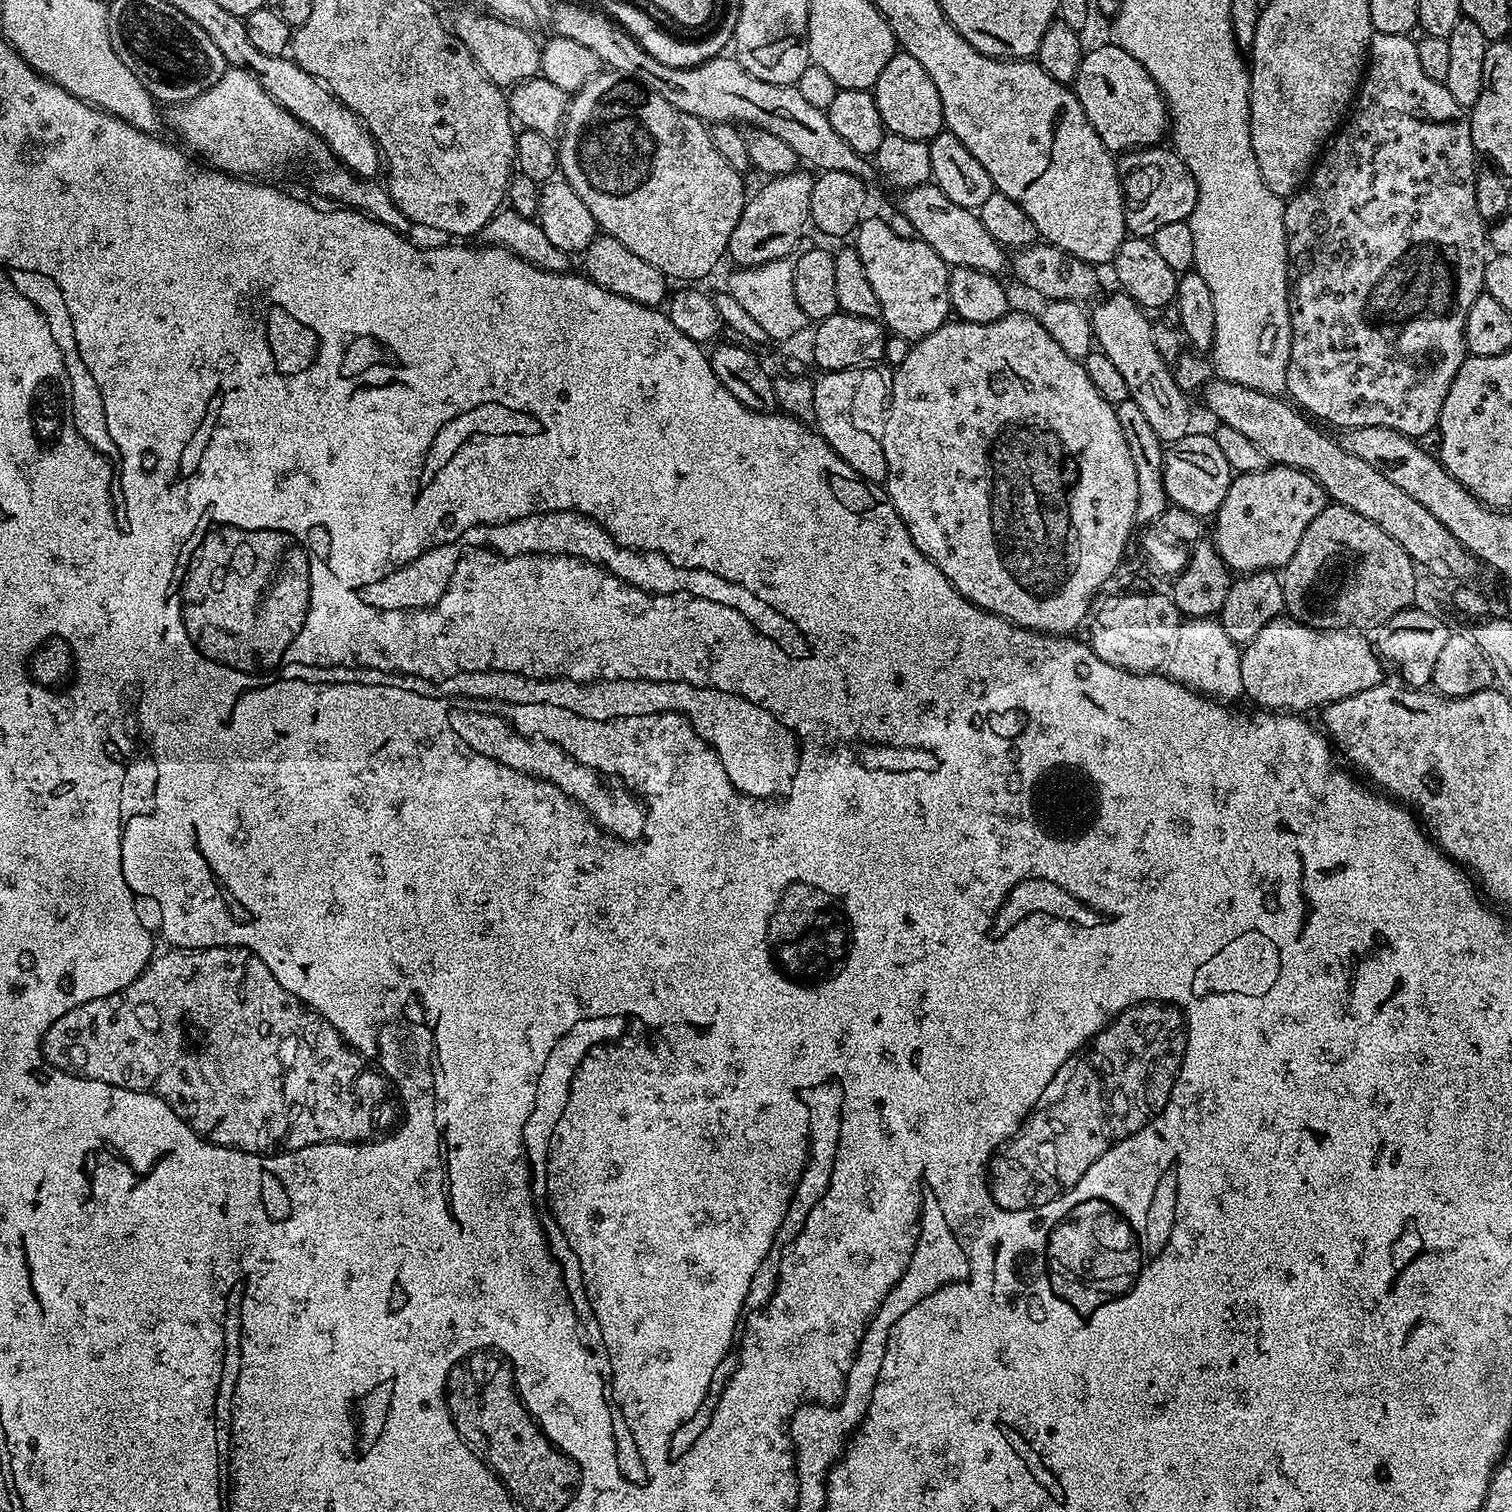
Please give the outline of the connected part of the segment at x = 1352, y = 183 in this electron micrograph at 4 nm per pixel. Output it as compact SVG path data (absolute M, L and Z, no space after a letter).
M1373 32L1372 44L1368 48L1370 59L1346 123L1335 133L1334 139L1319 157L1304 187L1284 205L1284 229L1288 239L1288 309L1292 315L1292 345L1290 366L1286 370L1286 392L1309 417L1317 421L1325 420L1333 424L1336 430L1382 426L1398 430L1403 436L1419 438L1439 425L1442 402L1446 402L1450 382L1454 382L1466 358L1466 314L1470 314L1474 298L1484 292L1486 224L1478 214L1478 198L1474 196L1478 153L1470 138L1469 113L1458 102L1454 102L1454 97L1443 82L1429 78L1422 71L1418 62L1418 43L1412 39L1411 35Z

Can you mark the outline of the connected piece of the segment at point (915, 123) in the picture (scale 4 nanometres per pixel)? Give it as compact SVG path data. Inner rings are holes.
M897 51L890 62L886 62L882 74L878 74L874 95L884 127L893 136L930 141L944 128L942 98L938 98L938 86L930 82L930 74L922 70L922 62L918 62L918 58L909 52Z

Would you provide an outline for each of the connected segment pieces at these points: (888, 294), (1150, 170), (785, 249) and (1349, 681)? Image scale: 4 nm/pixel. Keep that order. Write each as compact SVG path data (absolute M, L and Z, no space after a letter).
M861 219L854 233L854 247L858 258L862 258L862 266L866 270L866 278L870 278L870 287L880 303L880 316L889 333L906 338L910 342L921 340L926 334L938 330L949 319L952 312L950 302L950 290L948 289L948 277L950 265L934 250L925 240L919 238L898 238L894 231L890 230L887 219L868 220Z
M1149 146L1129 150L1117 159L1116 169L1124 191L1124 226L1133 237L1151 238L1169 222L1187 220L1198 202L1194 174L1190 174L1182 158L1171 147Z
M797 170L785 176L765 179L764 185L753 196L751 193L747 197L742 218L738 220L738 226L734 226L734 234L730 234L728 243L726 256L729 261L733 260L733 265L753 268L766 262L787 260L797 251L796 243L803 238L804 227L810 224L814 176L811 171L808 172Z
M1281 614L1276 619L1266 622L1262 630L1249 644L1243 645L1240 654L1242 686L1244 696L1252 699L1257 709L1271 710L1277 714L1304 714L1311 704L1323 706L1333 704L1342 698L1362 694L1374 686L1385 683L1385 665L1382 663L1369 637L1356 630L1342 628L1311 628L1287 615Z

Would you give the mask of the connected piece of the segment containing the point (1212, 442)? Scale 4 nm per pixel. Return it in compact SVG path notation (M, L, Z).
M1197 430L1176 441L1164 454L1164 489L1169 501L1182 510L1201 518L1211 517L1222 506L1226 490L1234 475L1232 467L1222 455L1222 446L1218 446L1215 435L1203 436Z

